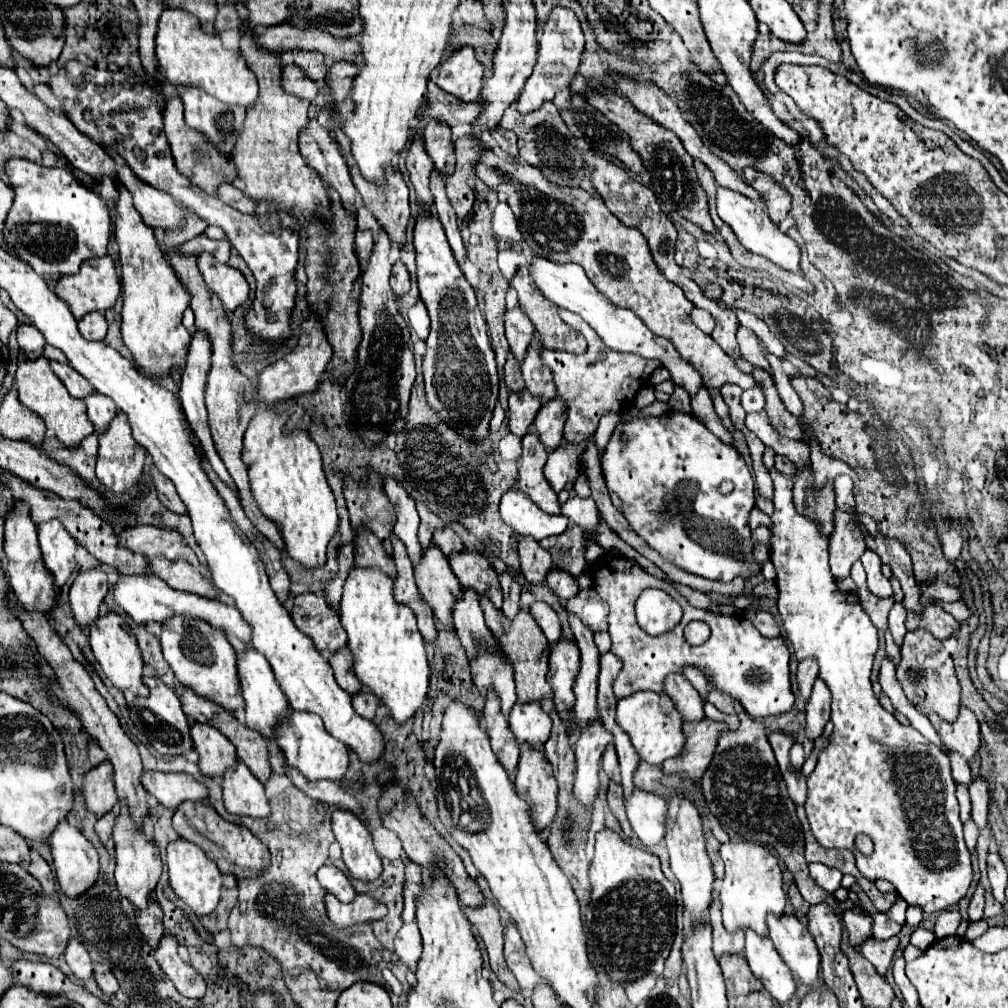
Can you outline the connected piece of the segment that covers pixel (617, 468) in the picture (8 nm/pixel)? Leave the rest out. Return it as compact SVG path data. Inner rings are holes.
M670 411L670 413L666 413L666 415L660 415L660 417L642 417L642 419L638 417L638 419L630 419L630 421L618 425L616 431L614 431L614 435L610 437L610 443L608 443L606 453L604 453L604 457L602 457L602 473L604 473L604 479L606 479L608 491L610 491L610 495L612 495L612 503L614 503L622 513L632 511L634 515L638 513L638 515L642 515L642 517L648 515L650 521L628 521L628 523L632 525L632 529L634 529L644 541L648 541L648 545L650 545L652 549L656 549L656 551L658 551L662 557L666 557L668 561L676 563L680 569L684 569L684 571L688 571L688 573L694 573L694 575L700 575L700 577L706 577L706 579L716 579L716 581L732 581L732 579L738 577L738 575L744 577L744 579L750 579L750 577L754 577L754 575L760 573L760 565L756 563L756 559L754 559L754 555L752 555L752 531L750 531L750 527L748 527L748 515L750 515L750 511L752 511L752 507L754 507L754 479L752 479L752 473L750 473L748 465L744 463L742 455L736 451L736 447L724 445L714 433L710 433L710 431L702 425L702 421L696 421L696 417L692 417L692 415L688 415L688 413L674 413L674 411ZM722 481L732 481L732 483L734 483L734 491L728 493L728 495L722 495L720 489L718 489Z

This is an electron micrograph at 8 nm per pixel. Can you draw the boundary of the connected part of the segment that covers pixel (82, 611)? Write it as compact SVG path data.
M96 565L88 571L80 571L70 587L70 605L78 625L90 625L98 617L98 607L108 593L106 571Z

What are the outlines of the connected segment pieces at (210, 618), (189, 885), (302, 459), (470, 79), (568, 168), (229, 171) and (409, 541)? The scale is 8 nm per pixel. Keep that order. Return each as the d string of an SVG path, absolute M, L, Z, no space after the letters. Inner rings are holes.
M120 575L118 583L112 587L114 589L114 597L116 603L136 621L136 623L146 623L146 621L160 621L164 623L166 619L180 615L180 617L198 617L204 619L206 623L210 623L214 629L222 631L222 633L232 633L238 637L238 641L242 645L252 645L252 627L242 619L240 611L236 607L224 605L220 601L214 599L206 599L200 597L196 593L184 593L184 591L176 591L172 587L168 587L160 577L156 575L148 575L148 577L128 577L128 575Z
M176 839L168 845L168 855L166 855L166 865L168 865L168 881L170 887L174 889L174 893L198 915L208 915L216 909L218 901L220 901L220 891L222 891L222 873L216 867L216 863L212 859L206 857L206 853L186 841L186 839Z
M258 411L244 435L244 465L250 475L252 495L260 511L278 525L286 553L306 569L326 565L326 547L340 525L334 493L328 487L318 445L306 431L284 433L276 427L276 419L268 419L266 411Z
M462 47L448 55L448 59L440 67L440 75L436 85L446 93L472 103L480 97L484 79L484 67L474 57L472 47Z
M546 101L540 109L528 113L528 115L518 113L516 107L512 105L506 109L500 125L504 129L512 129L518 135L518 149L520 149L522 165L538 167L550 183L580 187L578 183L582 183L586 179L588 171L586 171L586 165L584 165L580 151L576 149L576 137L572 137L572 131L560 119L560 113L558 113L554 103Z
M180 97L170 99L166 109L164 109L164 131L166 131L168 143L172 147L176 169L184 177L188 177L192 185L200 187L204 193L214 195L214 191L222 185L222 181L234 181L238 177L238 171L236 171L232 157L222 157L220 149L214 143L210 143L202 133L190 129L184 123L184 103L180 101Z
M384 477L384 491L388 499L392 501L396 509L396 517L398 517L394 525L394 535L404 541L412 563L416 563L422 557L422 545L418 541L418 521L420 519L418 519L414 501L408 495L408 491L404 489L404 485L394 477Z

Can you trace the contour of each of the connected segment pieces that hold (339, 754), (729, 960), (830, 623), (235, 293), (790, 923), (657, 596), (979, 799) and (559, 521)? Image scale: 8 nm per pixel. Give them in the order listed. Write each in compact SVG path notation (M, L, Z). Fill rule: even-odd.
M298 711L290 713L286 723L280 723L280 727L276 729L276 743L284 749L290 767L296 767L310 781L320 781L320 779L340 781L350 767L348 747L342 741L334 739L324 729L322 719L312 713L298 713Z
M724 953L720 957L720 967L724 971L730 999L736 999L738 995L746 995L746 993L754 993L754 991L764 989L760 979L752 977L752 971L748 969L748 961L742 955Z
M770 469L770 477L772 477L772 483L774 483L774 513L772 513L772 529L770 529L770 541L772 541L772 547L770 547L770 561L774 563L776 567L776 585L778 585L778 591L780 591L780 597L778 597L778 611L780 611L780 617L782 617L782 623L784 623L784 629L786 629L786 635L788 639L792 641L794 645L794 653L798 657L798 661L806 659L806 657L816 657L818 659L818 665L820 665L820 673L818 677L826 681L830 693L832 693L832 723L834 723L834 731L830 735L830 745L820 753L818 757L818 763L816 763L816 769L810 773L808 777L808 801L806 801L806 815L808 815L808 821L810 821L810 829L814 833L814 837L818 839L818 843L826 849L850 849L856 857L856 867L858 871L868 879L868 881L876 881L876 879L886 879L890 883L896 885L896 893L900 897L904 897L910 905L920 905L926 913L938 913L938 911L944 911L952 905L956 905L968 891L970 883L972 883L972 865L970 865L970 851L964 843L964 835L962 835L962 821L958 817L958 801L956 801L956 783L950 775L950 761L948 761L948 755L944 751L940 751L936 745L932 745L928 739L924 739L914 727L904 727L896 721L896 717L892 713L888 713L880 701L876 699L874 691L872 691L872 683L870 683L870 673L872 673L872 663L874 663L874 655L876 655L876 649L878 649L878 631L874 627L874 623L870 621L870 617L866 615L866 611L862 609L858 597L854 593L846 593L846 591L840 591L838 585L836 585L836 577L832 575L830 571L830 565L828 565L828 537L822 533L818 521L814 521L812 517L804 517L800 515L796 509L794 509L794 503L792 503L792 477L790 475L784 475L780 473L778 469ZM858 833L864 833L872 839L874 843L874 853L870 857L864 857L856 845L854 845L854 839Z
M202 253L198 257L198 269L202 271L206 285L216 293L216 297L220 297L228 313L248 299L250 287L238 269L214 261L210 253Z
M768 913L768 935L792 975L804 981L810 989L818 989L820 953L808 927L802 925L794 913L782 913L780 917Z
M648 591L636 601L636 617L646 633L660 635L678 625L682 609L664 591Z
M980 775L970 785L970 801L972 801L972 819L982 829L986 825L986 813L988 813L988 781Z
M508 489L500 501L500 515L514 529L514 533L530 535L536 541L560 535L568 529L568 517L544 513L524 491Z

